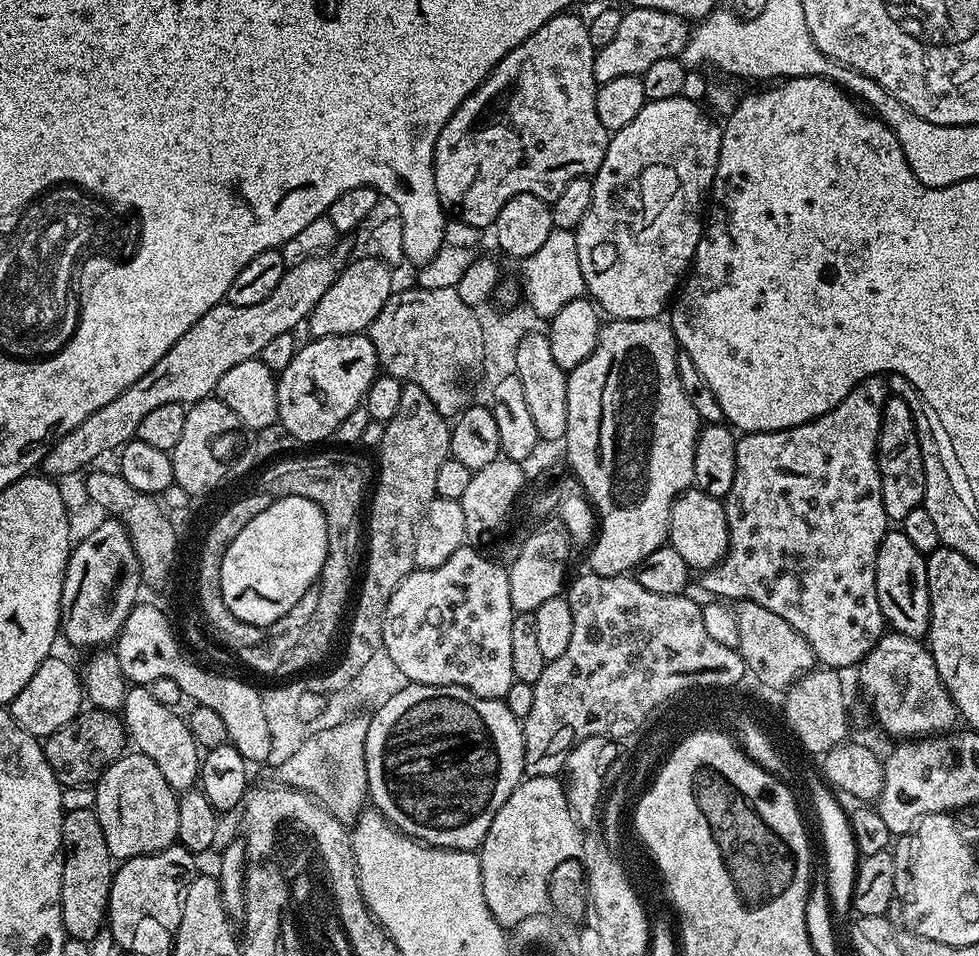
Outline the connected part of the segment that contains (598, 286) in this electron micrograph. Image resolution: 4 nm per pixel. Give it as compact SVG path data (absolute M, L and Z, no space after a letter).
M682 95L675 96L669 100L649 100L645 103L644 108L622 130L611 133L606 150L606 158L602 158L602 166L596 172L592 180L592 189L594 198L590 198L590 210L586 210L586 218L574 231L576 241L578 242L578 263L582 265L582 278L587 295L611 319L614 320L655 320L661 315L660 311L669 307L682 277L689 271L690 265L696 254L696 247L702 235L702 208L700 212L700 203L705 203L705 193L711 189L712 179L716 177L716 167L720 157L720 133L722 131L719 123L715 124L710 117L702 110L703 107L694 101L685 100Z

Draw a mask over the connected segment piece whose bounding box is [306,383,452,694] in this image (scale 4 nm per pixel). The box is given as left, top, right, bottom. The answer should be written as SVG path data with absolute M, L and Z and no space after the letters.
M405 383L402 399L394 418L385 424L381 444L378 447L378 461L383 480L376 497L375 512L372 517L372 556L368 565L367 584L364 584L363 599L360 599L356 613L355 628L346 639L346 650L341 659L325 676L312 676L306 680L307 691L333 694L339 688L347 689L358 670L362 669L374 652L384 647L382 622L390 594L416 568L414 562L414 542L416 527L428 508L428 503L437 499L438 469L442 462L450 458L450 438L452 430L449 421L434 406L430 394L422 386Z

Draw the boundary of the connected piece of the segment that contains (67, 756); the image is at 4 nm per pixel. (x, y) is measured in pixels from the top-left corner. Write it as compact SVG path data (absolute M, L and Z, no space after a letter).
M84 710L76 719L47 736L42 747L46 762L50 770L54 770L60 785L64 788L78 788L99 780L109 764L113 764L119 756L125 755L128 743L124 721L117 713Z

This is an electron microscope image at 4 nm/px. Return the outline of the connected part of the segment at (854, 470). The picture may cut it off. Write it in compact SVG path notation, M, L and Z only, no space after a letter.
M883 375L867 376L850 390L850 394L846 394L846 398L842 398L842 402L838 402L838 406L834 406L834 410L822 414L816 420L800 424L797 428L741 435L736 441L734 486L730 486L730 494L722 501L728 523L728 552L714 567L701 575L704 577L701 578L700 584L709 592L709 597L719 598L724 602L758 602L758 606L766 606L766 610L778 614L778 618L786 618L786 622L790 622L790 626L794 626L794 630L798 630L798 634L802 634L802 638L810 642L810 650L814 650L817 661L823 667L833 670L855 669L886 632L884 615L878 606L876 559L878 546L890 530L890 521L882 506L882 482L876 465L876 443L880 437L882 410L889 395L890 389Z

